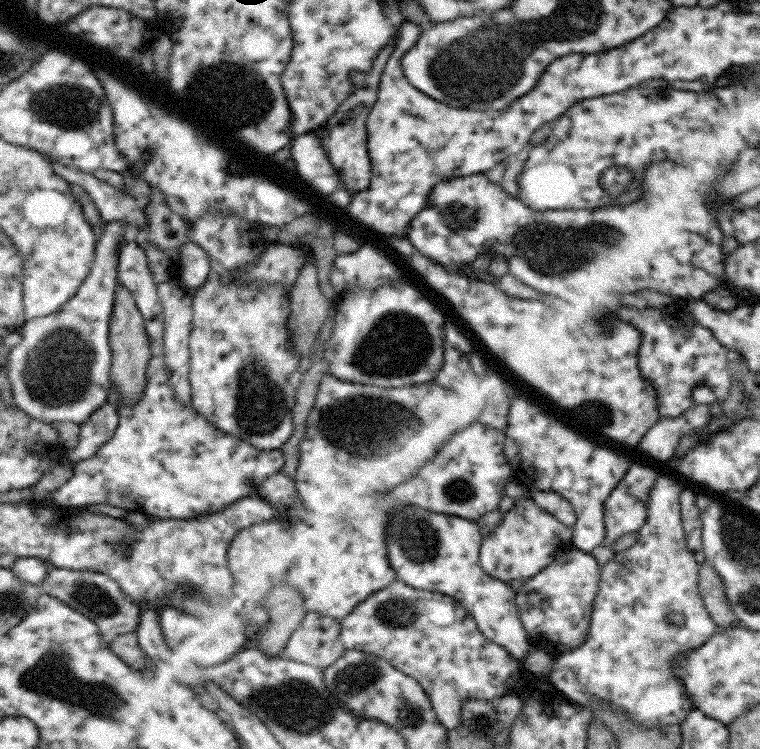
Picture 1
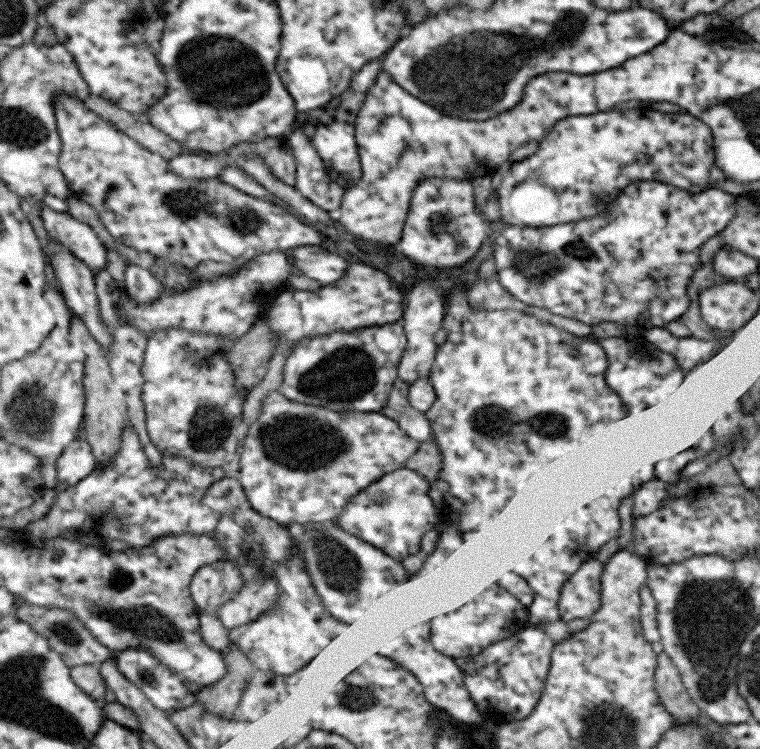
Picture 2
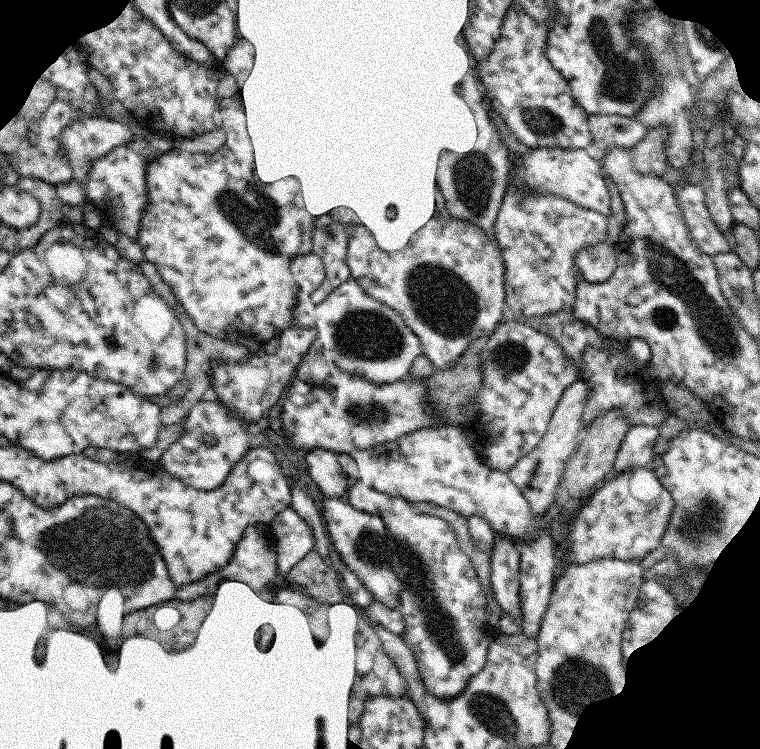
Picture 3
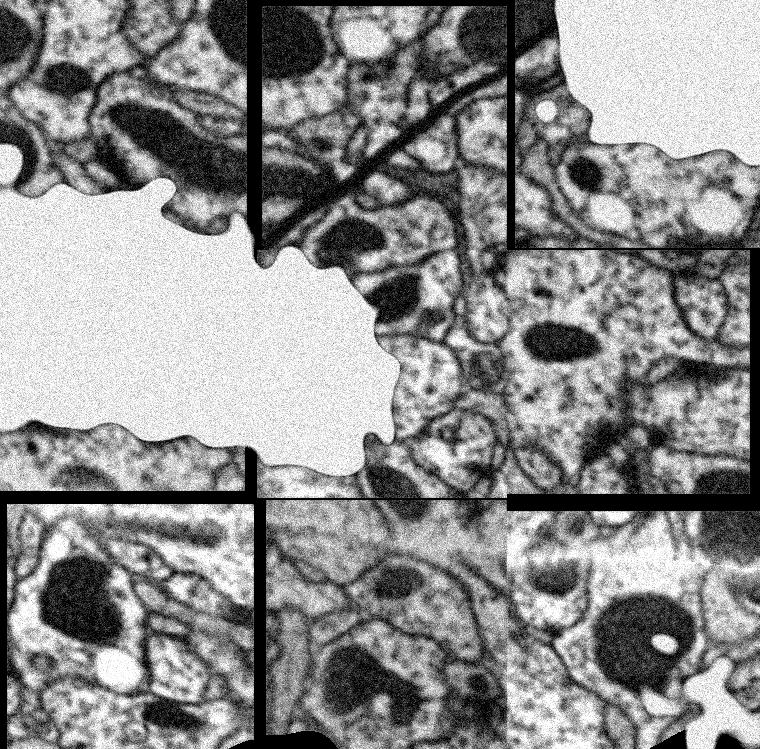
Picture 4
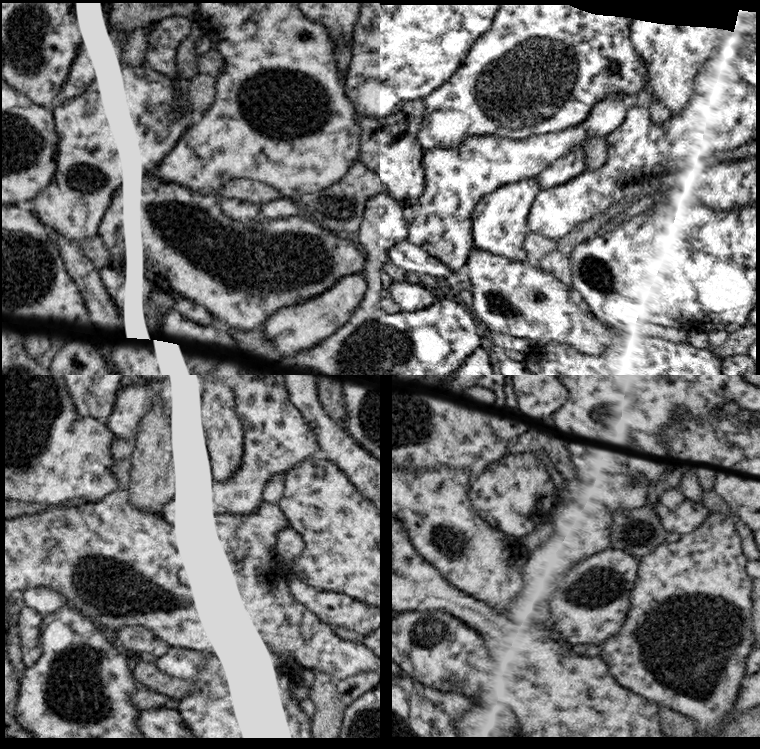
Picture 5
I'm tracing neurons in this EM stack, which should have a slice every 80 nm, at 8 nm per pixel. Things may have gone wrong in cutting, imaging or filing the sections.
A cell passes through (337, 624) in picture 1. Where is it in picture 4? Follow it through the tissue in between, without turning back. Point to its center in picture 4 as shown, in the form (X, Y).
(326, 629)

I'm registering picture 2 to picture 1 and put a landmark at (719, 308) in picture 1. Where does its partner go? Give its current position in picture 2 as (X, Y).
(678, 336)

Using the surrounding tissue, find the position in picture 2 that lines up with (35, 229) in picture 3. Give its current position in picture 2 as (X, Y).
(701, 299)

